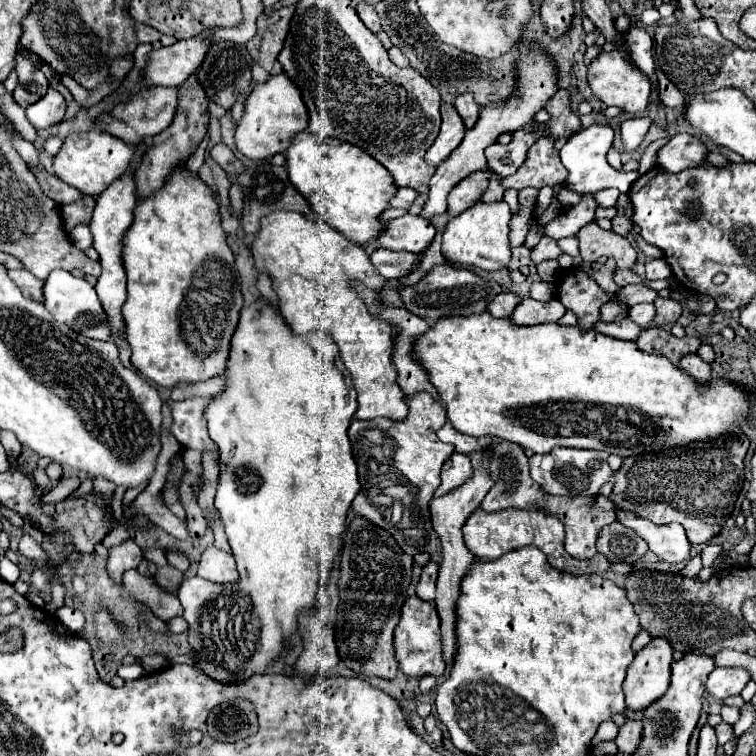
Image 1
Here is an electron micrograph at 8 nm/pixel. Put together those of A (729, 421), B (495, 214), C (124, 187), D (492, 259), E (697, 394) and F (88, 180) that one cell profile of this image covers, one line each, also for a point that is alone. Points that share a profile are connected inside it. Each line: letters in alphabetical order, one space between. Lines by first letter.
A E
B D
C
F

